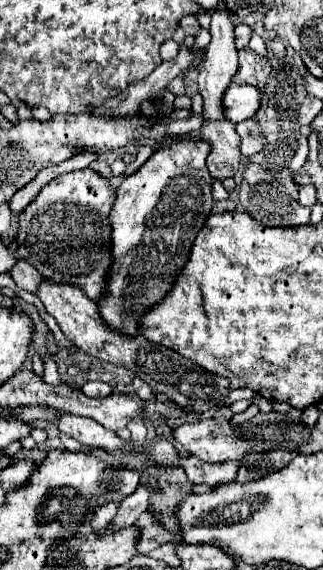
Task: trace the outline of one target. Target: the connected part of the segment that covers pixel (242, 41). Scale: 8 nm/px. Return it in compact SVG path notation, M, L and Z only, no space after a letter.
M238 24L234 28L234 36L236 36L236 50L244 50L244 48L248 48L252 29L248 24Z

